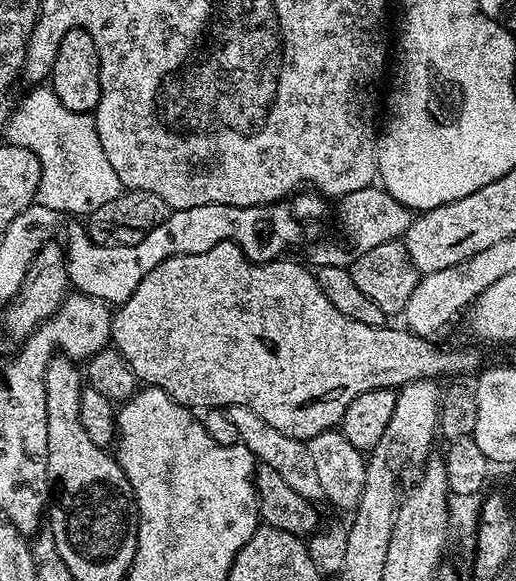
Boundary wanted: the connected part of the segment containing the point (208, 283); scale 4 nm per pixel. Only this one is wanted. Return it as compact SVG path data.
M224 240L211 246L211 250L207 250L203 254L187 254L186 256L167 258L163 262L159 262L159 266L155 266L155 270L151 270L151 274L147 274L147 278L143 278L143 282L139 282L137 289L118 307L121 309L116 309L115 315L112 317L112 343L136 373L138 381L142 385L161 388L172 400L185 405L190 410L228 409L230 404L247 406L251 410L255 410L255 414L259 414L259 418L263 418L263 422L275 426L275 430L283 430L283 434L307 442L315 434L323 434L329 428L337 428L347 406L351 406L351 402L355 402L355 398L359 398L359 394L380 388L400 390L405 384L416 380L433 380L438 378L437 376L461 378L464 377L461 376L464 372L474 371L473 373L476 373L482 367L481 356L473 348L440 348L439 345L433 344L437 342L417 336L404 326L380 328L379 326L367 326L364 322L355 322L355 318L347 318L347 314L343 314L341 311L335 310L335 306L331 306L331 298L327 298L327 294L323 294L316 275L312 271L309 273L310 269L304 263L301 265L296 264L293 260L269 260L266 264L256 264L255 261L245 257L245 251L246 249L242 245L232 240Z

